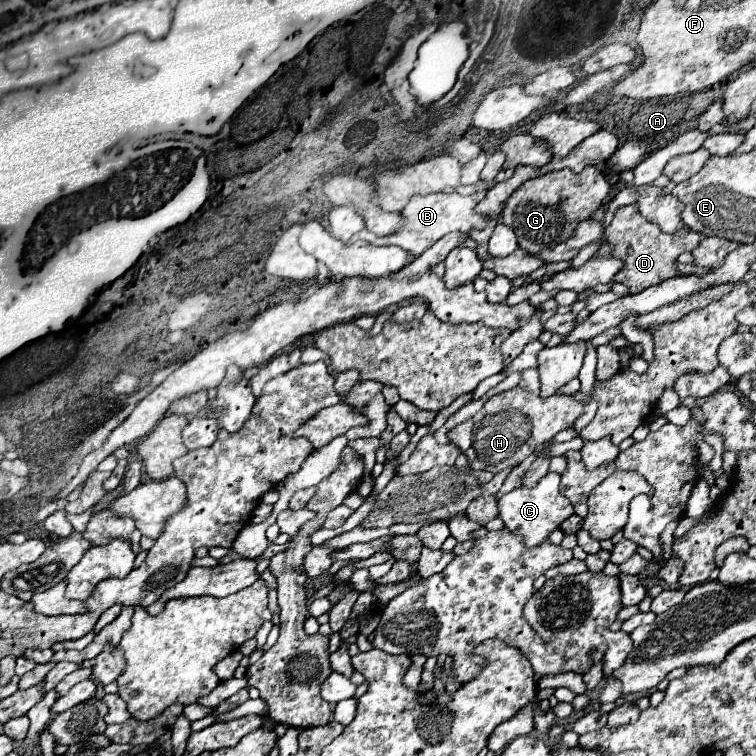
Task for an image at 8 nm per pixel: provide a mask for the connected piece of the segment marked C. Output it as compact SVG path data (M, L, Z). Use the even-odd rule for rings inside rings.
M548 473L534 489L514 489L506 495L500 497L498 507L500 507L500 519L504 521L504 525L512 531L512 533L520 533L524 537L526 545L540 545L544 539L548 539L548 535L560 527L562 521L566 521L574 509L572 503L568 501L568 497L564 497L560 493L560 475L558 473Z

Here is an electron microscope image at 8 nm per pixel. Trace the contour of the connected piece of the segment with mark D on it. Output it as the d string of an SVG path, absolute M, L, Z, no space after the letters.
M626 207L616 213L608 227L608 245L612 249L612 255L624 261L624 269L612 281L628 285L630 293L640 293L652 285L660 285L660 281L680 275L676 269L678 255L682 255L684 251L694 251L696 245L702 241L700 233L683 229L668 235L658 225L648 223L648 219L644 219L638 209L628 217L624 215L624 211Z

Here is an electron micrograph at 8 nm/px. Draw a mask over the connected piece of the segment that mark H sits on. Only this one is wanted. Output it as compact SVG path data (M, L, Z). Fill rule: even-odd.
M524 369L520 375L522 381L518 387L492 397L474 417L448 431L450 441L468 457L470 469L500 473L510 465L518 465L536 445L552 441L558 431L572 427L572 423L582 415L584 405L570 395L552 395L542 399L538 395L540 381L536 369Z

